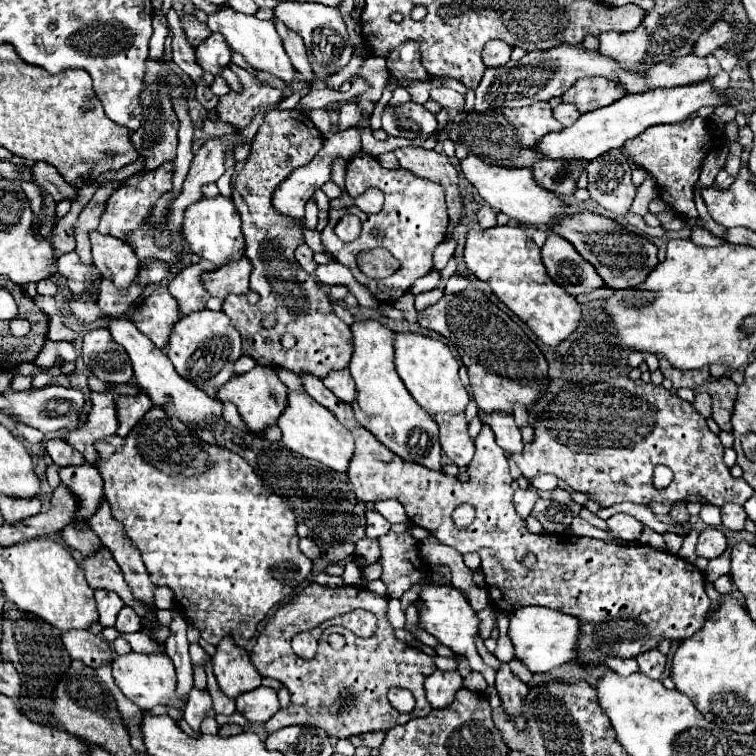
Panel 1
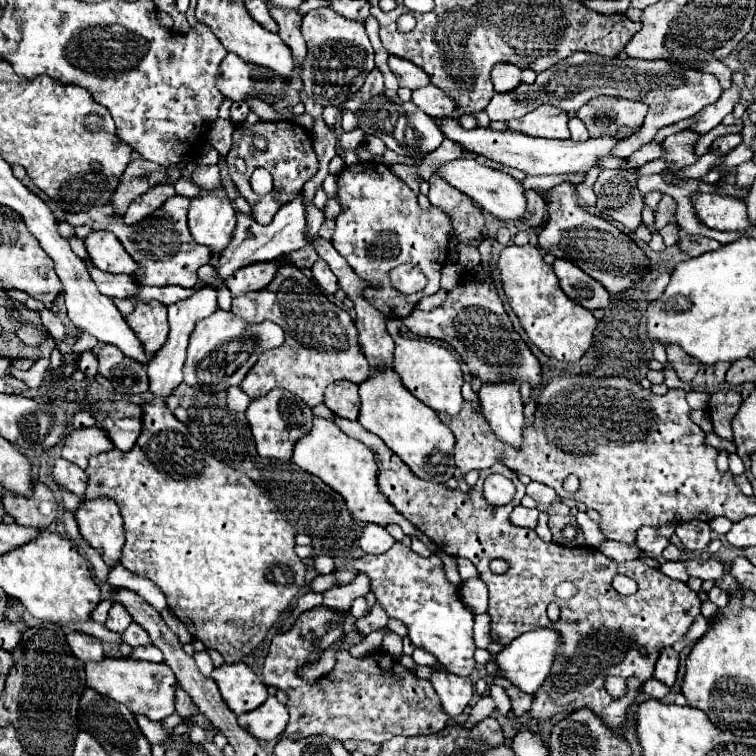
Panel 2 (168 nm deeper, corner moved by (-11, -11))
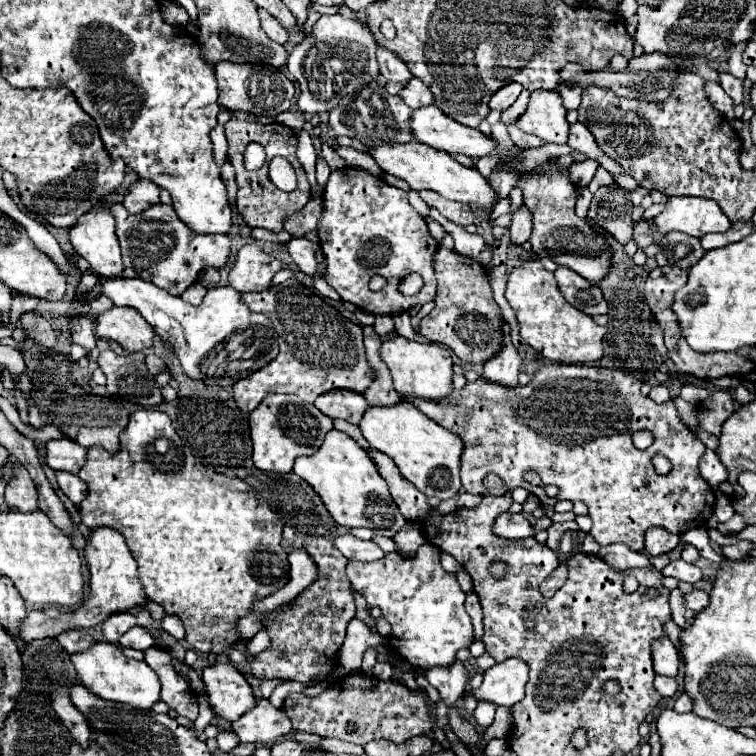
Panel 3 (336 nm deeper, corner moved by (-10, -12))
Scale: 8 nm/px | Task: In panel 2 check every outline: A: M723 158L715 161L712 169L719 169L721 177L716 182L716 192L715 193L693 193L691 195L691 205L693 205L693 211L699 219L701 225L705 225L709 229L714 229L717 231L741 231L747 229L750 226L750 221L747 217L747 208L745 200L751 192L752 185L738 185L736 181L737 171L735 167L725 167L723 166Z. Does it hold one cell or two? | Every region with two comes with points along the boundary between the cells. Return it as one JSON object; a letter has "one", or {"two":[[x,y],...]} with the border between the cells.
{"A":{"two":[[715,192],[723,196],[732,196],[744,200]]}}

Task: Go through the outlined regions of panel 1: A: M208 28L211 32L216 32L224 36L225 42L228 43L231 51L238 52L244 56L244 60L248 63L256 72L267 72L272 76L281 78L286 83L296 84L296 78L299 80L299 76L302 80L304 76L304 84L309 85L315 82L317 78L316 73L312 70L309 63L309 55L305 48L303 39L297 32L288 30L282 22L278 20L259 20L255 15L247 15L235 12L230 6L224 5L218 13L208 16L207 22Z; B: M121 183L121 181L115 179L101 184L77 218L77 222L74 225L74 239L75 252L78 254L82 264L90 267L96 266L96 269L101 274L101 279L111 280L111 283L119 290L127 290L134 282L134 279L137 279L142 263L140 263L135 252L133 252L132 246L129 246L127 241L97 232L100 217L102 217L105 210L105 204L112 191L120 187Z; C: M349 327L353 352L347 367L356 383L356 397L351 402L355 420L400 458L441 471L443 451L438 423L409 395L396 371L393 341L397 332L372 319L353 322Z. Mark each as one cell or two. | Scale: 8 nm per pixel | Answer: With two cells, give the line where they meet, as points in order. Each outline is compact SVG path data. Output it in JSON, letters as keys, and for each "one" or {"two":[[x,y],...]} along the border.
{"A":{"two":[[274,20],[275,29],[284,50],[293,68],[299,75]]},"B":{"two":[[96,231],[93,230],[88,235],[90,255],[94,264]]},"C":"one"}

